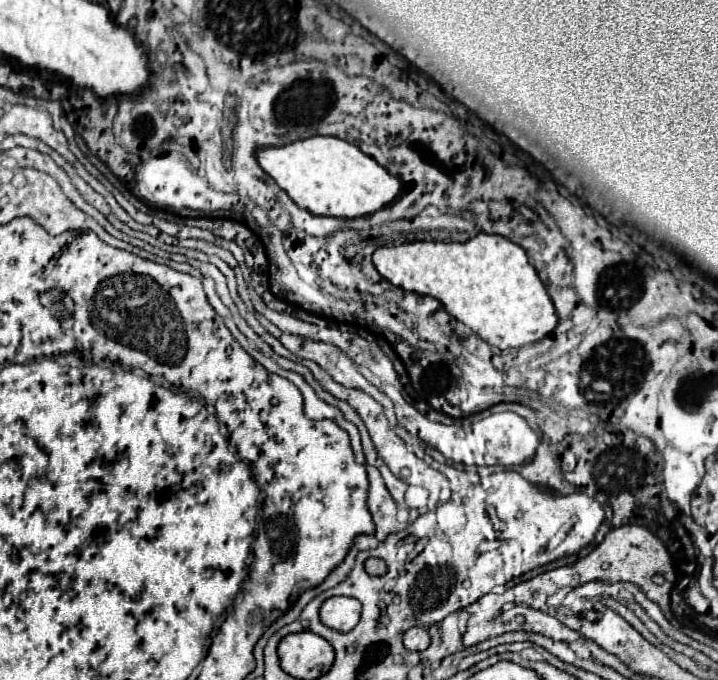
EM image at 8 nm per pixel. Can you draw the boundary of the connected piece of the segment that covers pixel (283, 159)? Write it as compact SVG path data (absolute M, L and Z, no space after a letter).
M311 136L279 148L257 152L261 168L283 188L291 200L317 216L363 218L393 204L403 194L403 184L357 146L335 136Z

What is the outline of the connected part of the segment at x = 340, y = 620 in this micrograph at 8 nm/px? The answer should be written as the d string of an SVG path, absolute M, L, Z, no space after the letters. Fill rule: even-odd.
M335 596L325 600L321 606L321 622L329 626L331 630L337 632L349 632L357 626L359 616L361 616L361 602L355 598L345 598L345 596Z

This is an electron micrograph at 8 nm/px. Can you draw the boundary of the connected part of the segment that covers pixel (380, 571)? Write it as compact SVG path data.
M369 558L365 562L365 570L371 576L383 576L383 574L387 574L387 564L383 560L379 560L379 558Z

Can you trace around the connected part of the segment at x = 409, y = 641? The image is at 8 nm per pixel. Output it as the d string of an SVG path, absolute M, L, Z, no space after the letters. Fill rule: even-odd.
M415 626L411 630L407 630L407 634L403 636L403 644L409 648L409 650L425 650L429 648L431 644L431 638L429 638L429 632L421 626Z

